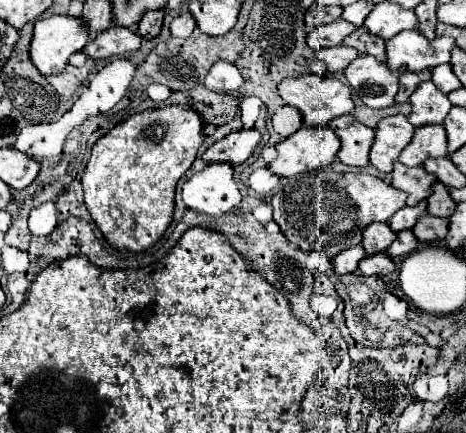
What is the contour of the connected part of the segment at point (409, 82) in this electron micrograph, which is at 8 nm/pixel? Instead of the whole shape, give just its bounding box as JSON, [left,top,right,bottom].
[396,71,430,103]

